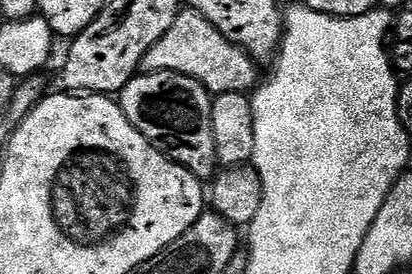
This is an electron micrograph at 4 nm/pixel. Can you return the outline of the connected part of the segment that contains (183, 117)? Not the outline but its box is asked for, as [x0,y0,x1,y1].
[119,72,218,180]

